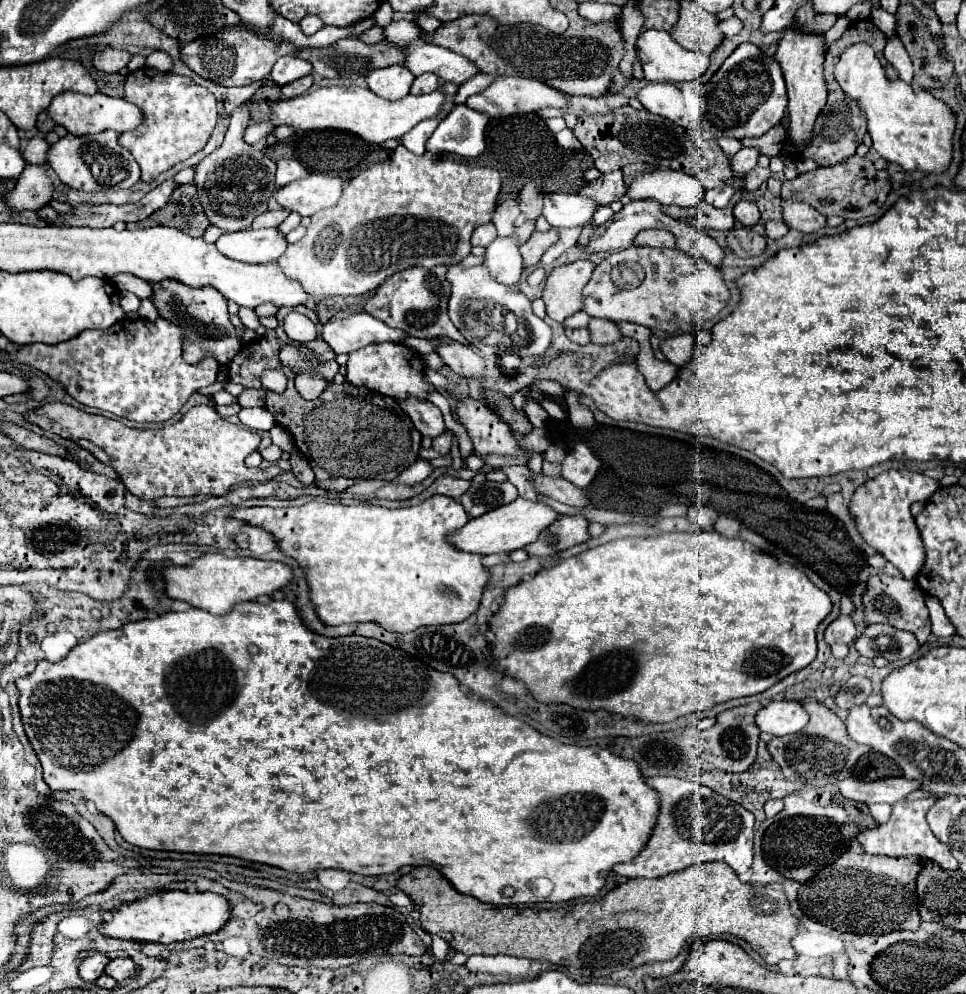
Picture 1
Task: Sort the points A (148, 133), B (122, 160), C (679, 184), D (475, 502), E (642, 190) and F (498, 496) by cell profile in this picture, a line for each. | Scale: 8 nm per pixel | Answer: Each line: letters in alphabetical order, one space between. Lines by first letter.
A
B
C E
D F

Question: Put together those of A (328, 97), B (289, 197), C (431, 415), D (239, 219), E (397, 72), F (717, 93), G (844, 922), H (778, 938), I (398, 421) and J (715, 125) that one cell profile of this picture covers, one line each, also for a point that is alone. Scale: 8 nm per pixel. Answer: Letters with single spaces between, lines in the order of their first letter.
A
B
C
D
E
F J
G
H
I

